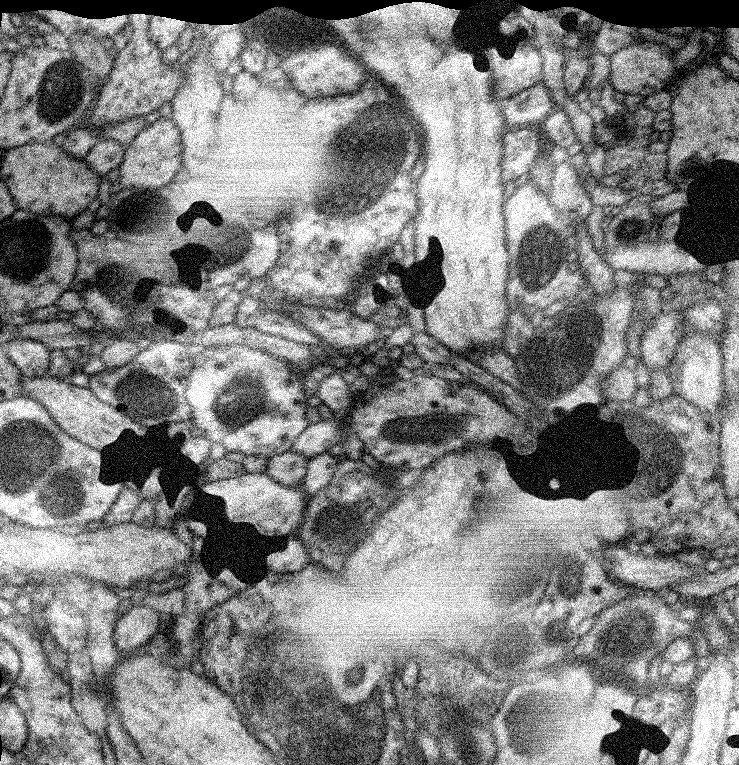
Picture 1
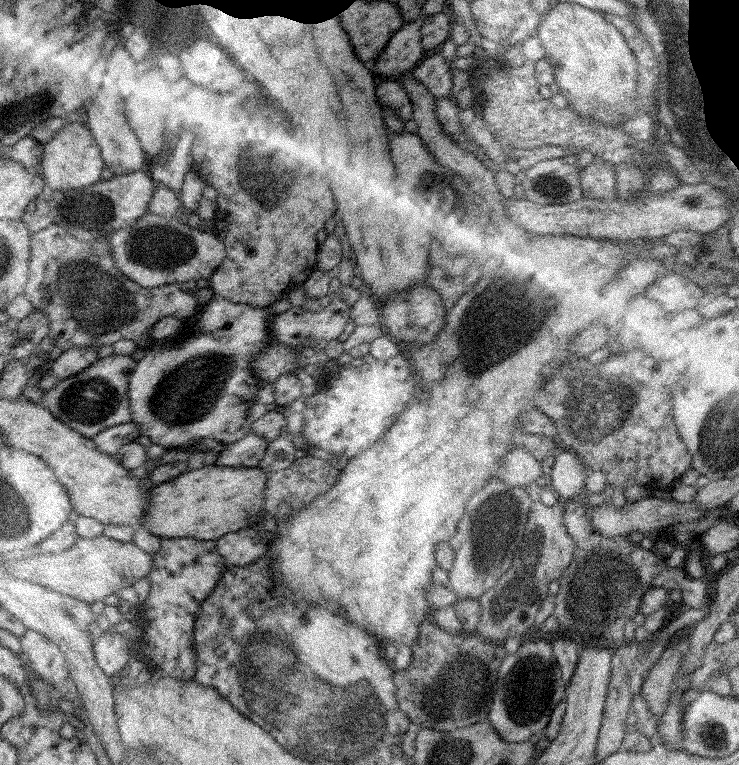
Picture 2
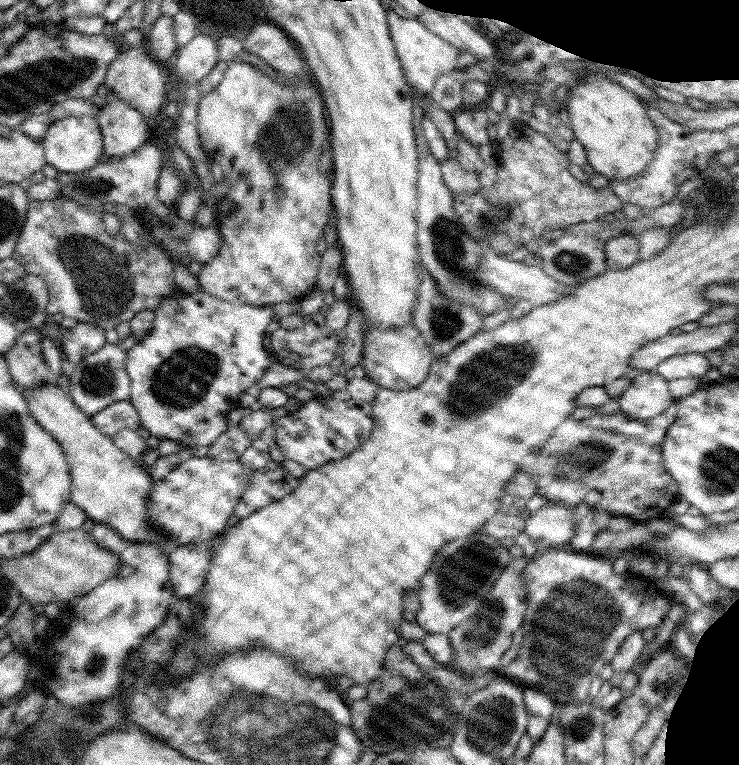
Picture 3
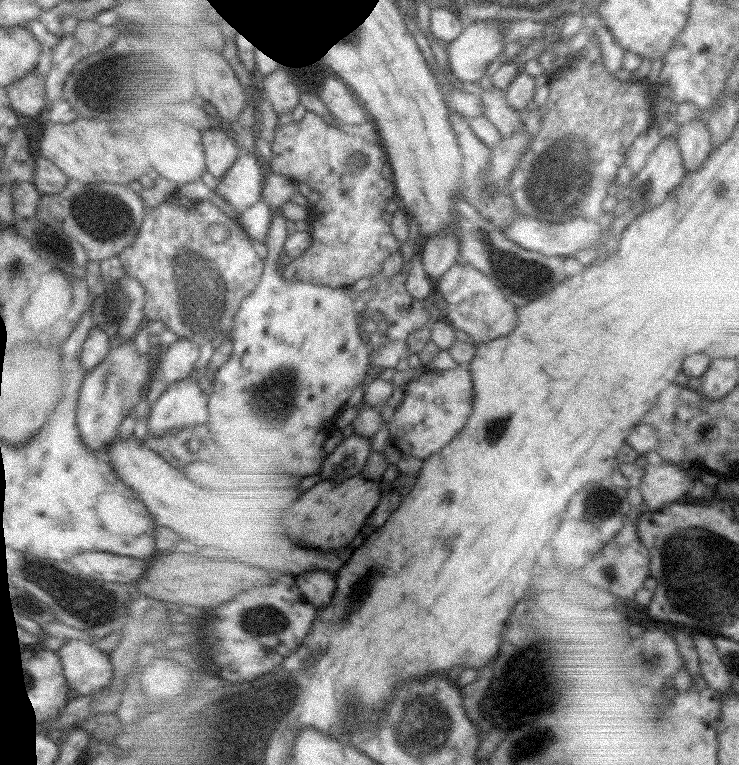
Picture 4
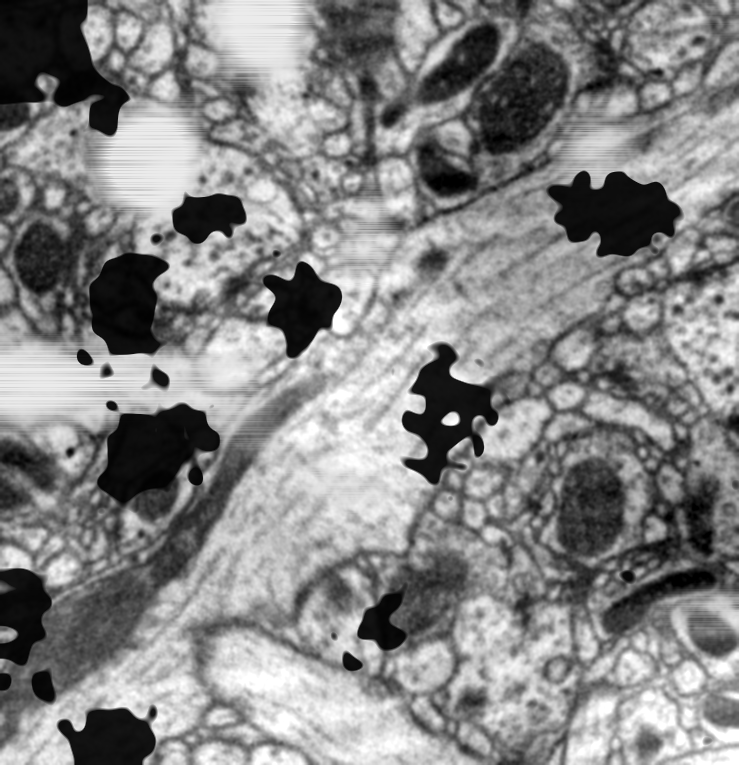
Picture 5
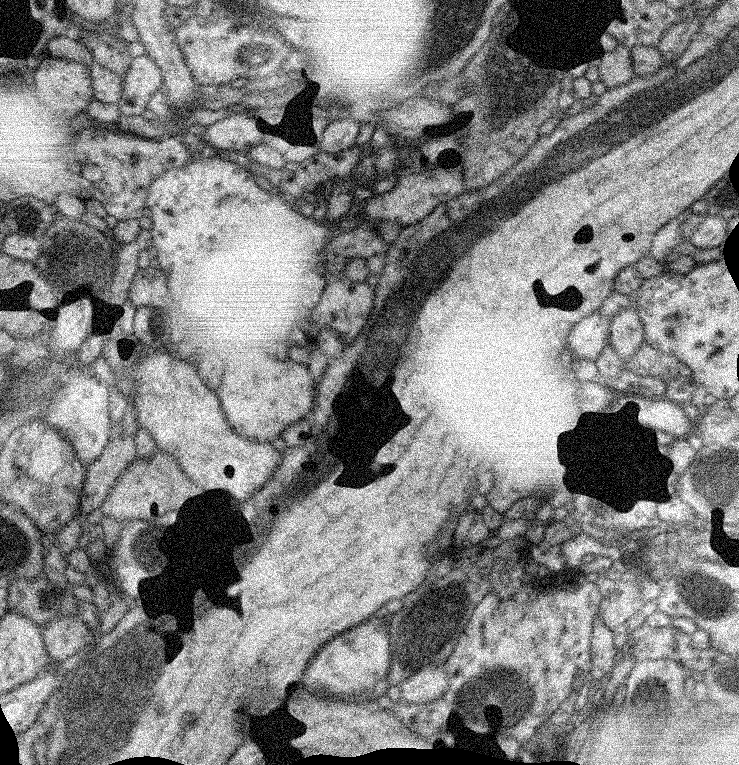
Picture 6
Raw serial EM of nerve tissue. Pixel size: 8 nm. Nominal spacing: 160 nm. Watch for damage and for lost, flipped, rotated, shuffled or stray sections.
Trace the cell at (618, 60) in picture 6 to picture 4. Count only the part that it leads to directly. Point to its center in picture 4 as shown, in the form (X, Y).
(666, 168)

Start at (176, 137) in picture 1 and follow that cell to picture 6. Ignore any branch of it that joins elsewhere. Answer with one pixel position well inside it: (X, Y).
(63, 85)

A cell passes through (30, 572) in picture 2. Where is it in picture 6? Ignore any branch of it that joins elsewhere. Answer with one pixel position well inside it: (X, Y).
(147, 489)

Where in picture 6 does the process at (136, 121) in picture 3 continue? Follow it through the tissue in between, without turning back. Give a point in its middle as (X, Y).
(108, 85)

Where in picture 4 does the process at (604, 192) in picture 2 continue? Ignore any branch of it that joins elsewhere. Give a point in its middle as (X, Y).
(695, 141)

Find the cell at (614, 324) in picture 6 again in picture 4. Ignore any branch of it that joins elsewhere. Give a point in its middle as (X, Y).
(723, 377)

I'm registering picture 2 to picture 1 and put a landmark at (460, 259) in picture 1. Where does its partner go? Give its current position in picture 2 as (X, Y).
(392, 228)

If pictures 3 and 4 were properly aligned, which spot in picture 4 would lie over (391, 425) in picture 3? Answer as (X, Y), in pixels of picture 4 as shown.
(499, 379)

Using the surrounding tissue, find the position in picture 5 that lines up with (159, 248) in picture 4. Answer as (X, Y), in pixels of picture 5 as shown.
(54, 131)

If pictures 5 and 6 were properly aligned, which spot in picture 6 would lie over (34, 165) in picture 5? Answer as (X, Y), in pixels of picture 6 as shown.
(46, 192)

